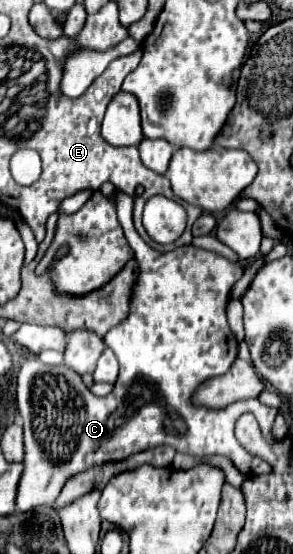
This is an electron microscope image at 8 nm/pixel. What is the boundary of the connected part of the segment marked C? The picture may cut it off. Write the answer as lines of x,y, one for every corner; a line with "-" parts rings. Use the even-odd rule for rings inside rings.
125,192
115,194
115,208
117,208
117,218
125,232
125,238
129,246
133,248
135,260
139,264
139,276
131,290
129,314
123,322
111,328
103,338
105,344
115,352
119,360
119,380
109,396
99,398
91,394
91,390
83,384
77,372
73,372
75,386
61,386
61,372
69,374
67,366
59,366
51,370
49,366
45,368
37,358
27,358
21,362
17,370
17,408
23,418
23,428
25,428
25,472
21,476
19,492
17,492
19,512
53,504
65,480
89,466
97,466
109,460
123,460
131,454
137,454
141,450
161,446
161,444
169,444
177,452
185,452
193,456
211,456
211,454
229,456
233,464
249,476
261,476
261,474
273,472
271,464
267,464
263,458
253,456
247,450
243,450
243,446
237,442
233,434
233,426
235,426
235,420
243,412
253,410
261,426
261,434
267,434
267,440
275,440
273,438
273,422
277,416
275,408
263,406
259,400
235,402
227,406
225,410
195,408
191,404
193,390
203,380
225,374
237,358
237,340
227,326
225,304
229,298
229,290
241,278
243,268
215,252
199,250
191,244
179,246
171,252
157,252
133,228
133,216
131,216
133,200
-
73,398
81,398
81,406
73,406

